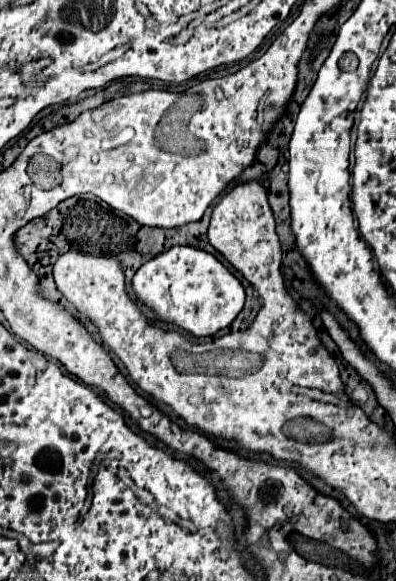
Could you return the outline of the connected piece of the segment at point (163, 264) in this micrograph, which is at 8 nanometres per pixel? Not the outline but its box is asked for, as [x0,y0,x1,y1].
[132,245,246,337]

